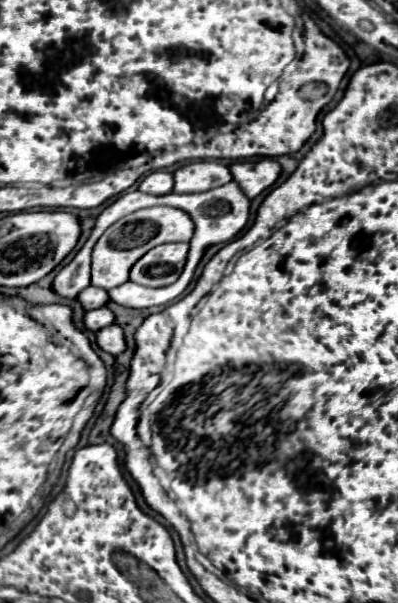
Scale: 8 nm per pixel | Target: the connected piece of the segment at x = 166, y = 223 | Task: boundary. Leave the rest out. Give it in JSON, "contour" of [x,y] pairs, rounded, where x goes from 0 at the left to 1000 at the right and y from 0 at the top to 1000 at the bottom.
{"contour":[[[369,343],[349,347],[309,363],[299,363],[289,373],[269,380],[269,386],[254,390],[254,396],[239,406],[234,420],[234,446],[229,446],[229,473],[254,479],[284,479],[294,473],[309,473],[324,463],[324,446],[344,430],[354,430],[374,413],[405,406],[405,403],[435,403],[435,400],[475,400],[485,393],[485,367],[440,343]]]}

